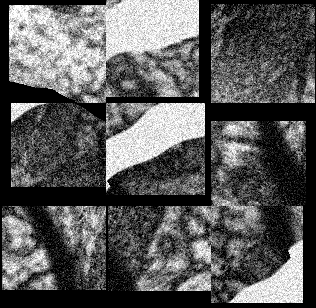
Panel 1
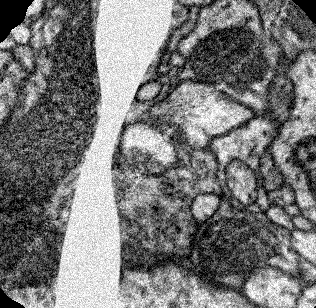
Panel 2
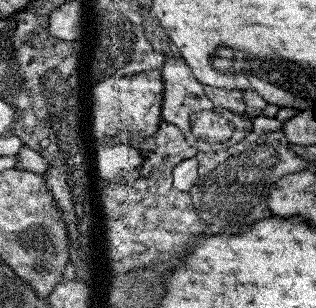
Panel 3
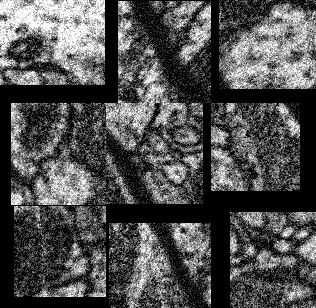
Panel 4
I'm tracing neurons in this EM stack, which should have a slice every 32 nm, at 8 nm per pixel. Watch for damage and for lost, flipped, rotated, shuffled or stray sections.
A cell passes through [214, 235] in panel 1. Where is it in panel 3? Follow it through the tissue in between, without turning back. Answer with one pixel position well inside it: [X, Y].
[312, 153]

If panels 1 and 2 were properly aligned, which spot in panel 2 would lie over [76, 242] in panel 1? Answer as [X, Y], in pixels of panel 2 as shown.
[126, 176]

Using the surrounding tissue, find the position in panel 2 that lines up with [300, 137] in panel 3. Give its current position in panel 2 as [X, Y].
[307, 249]

